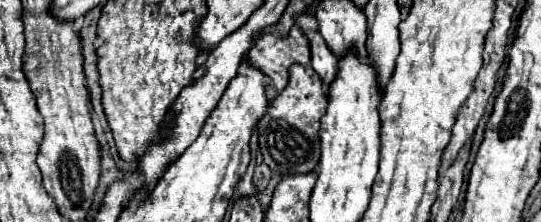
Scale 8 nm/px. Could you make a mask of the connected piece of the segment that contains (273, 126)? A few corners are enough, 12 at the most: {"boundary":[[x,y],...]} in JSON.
{"boundary":[[306,30],[310,66],[258,122],[264,162],[280,176],[320,160],[320,118],[338,58]]}

